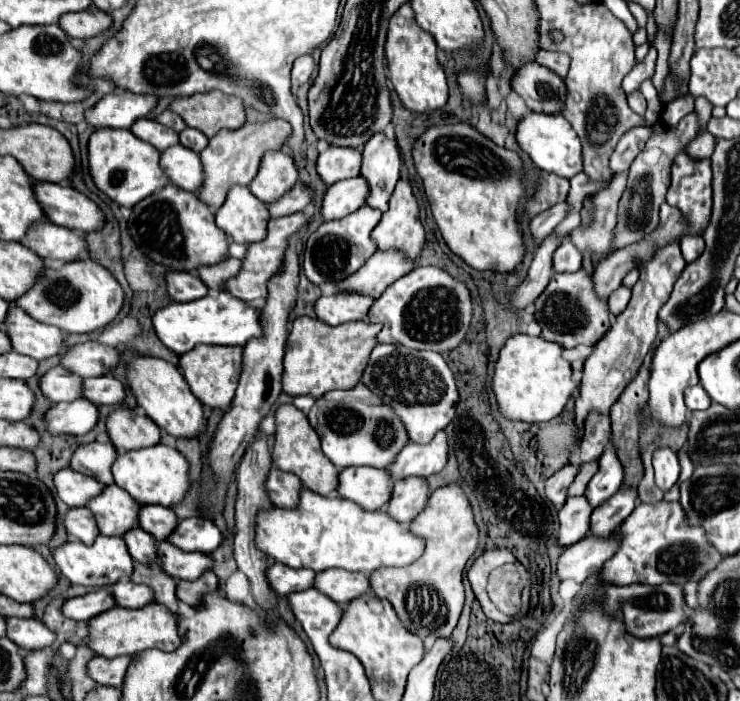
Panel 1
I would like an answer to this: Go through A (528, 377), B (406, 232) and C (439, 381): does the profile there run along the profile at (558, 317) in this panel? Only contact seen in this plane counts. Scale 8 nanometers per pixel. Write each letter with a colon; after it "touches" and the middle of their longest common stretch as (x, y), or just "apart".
A: touches (551, 341)
B: apart
C: apart

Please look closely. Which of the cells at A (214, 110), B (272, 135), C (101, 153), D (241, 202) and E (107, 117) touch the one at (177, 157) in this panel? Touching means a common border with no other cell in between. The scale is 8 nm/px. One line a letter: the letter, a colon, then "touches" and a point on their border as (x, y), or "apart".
A: apart
B: touches (202, 171)
C: touches (162, 168)
D: apart
E: apart

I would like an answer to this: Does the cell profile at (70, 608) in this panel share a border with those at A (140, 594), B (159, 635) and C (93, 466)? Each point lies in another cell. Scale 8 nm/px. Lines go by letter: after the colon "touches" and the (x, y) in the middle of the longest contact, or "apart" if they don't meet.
A: touches (111, 596)
B: touches (100, 612)
C: apart

